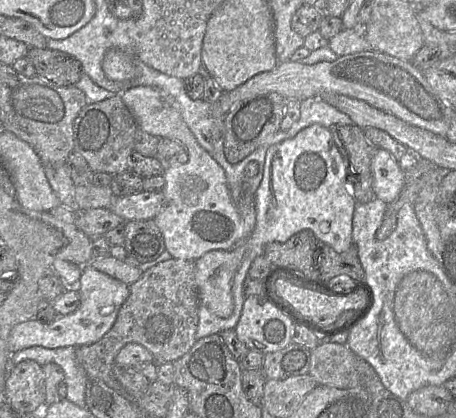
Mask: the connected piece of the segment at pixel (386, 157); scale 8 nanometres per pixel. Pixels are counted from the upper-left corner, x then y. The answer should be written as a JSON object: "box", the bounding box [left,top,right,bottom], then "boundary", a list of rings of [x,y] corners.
{"box":[371,148,405,203],"boundary":[[[375,148],[371,169],[375,197],[386,203],[396,200],[405,184],[405,171],[401,163],[389,151]]]}

